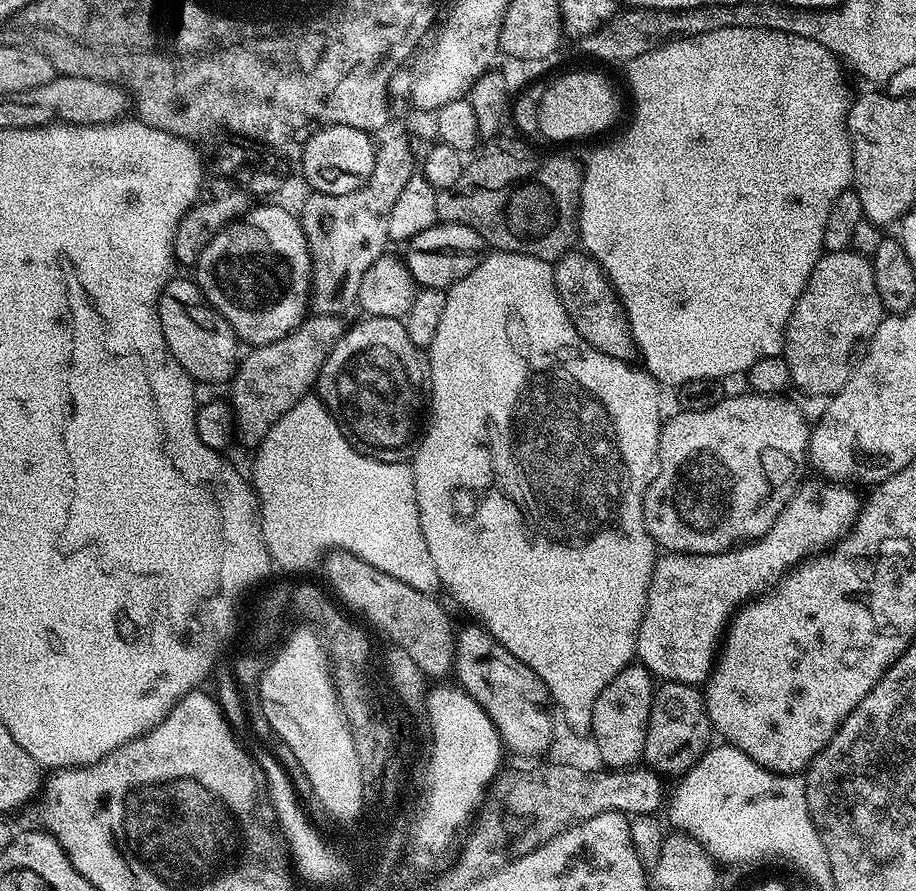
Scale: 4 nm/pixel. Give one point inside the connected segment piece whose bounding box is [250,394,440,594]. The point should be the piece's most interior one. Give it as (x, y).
(314, 489)

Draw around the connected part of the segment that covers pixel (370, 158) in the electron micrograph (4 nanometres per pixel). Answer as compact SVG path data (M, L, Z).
M332 124L314 133L304 144L302 165L304 164L304 180L312 192L325 192L331 196L350 194L350 190L358 190L370 178L376 161L377 145L372 144L373 137L362 130L354 130L345 124Z

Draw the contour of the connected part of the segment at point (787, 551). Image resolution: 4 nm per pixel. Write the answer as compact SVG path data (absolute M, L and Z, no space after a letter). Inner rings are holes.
M808 478L801 483L765 536L741 543L726 552L715 552L705 556L693 554L693 552L678 552L664 554L657 559L656 568L652 572L652 584L648 588L648 599L656 602L659 596L668 596L668 624L659 624L658 621L649 619L642 628L642 644L643 647L645 644L646 647L652 648L659 642L661 636L660 644L668 648L668 652L648 652L642 656L642 662L648 669L655 669L655 664L668 664L668 672L672 675L669 677L680 678L683 677L680 675L684 672L685 664L688 667L687 683L703 685L714 669L714 657L718 652L716 643L721 643L738 609L773 591L796 565L804 563L817 554L828 552L851 532L860 517L862 500L848 489L851 487L847 483L829 478L816 479L820 480Z

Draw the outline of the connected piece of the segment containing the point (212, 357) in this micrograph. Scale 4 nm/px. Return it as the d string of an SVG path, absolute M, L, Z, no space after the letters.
M169 279L168 285L160 292L156 313L160 319L161 332L170 354L188 371L193 381L204 384L220 384L231 381L237 367L236 332L204 299L195 279Z

